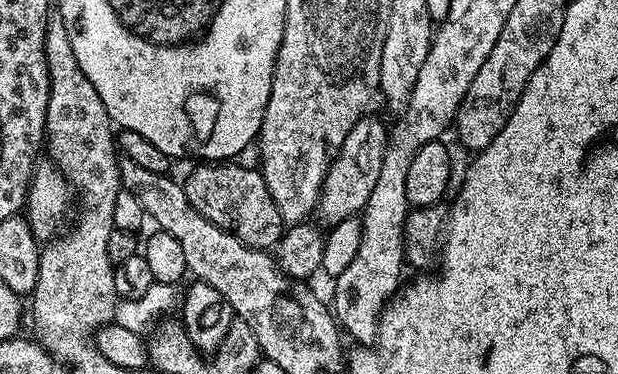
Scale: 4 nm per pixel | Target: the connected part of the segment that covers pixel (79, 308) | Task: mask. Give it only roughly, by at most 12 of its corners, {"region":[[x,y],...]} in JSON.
{"region":[[60,16],[45,26],[47,158],[81,215],[41,250],[41,334],[92,335],[119,301],[107,239],[119,147]]}

